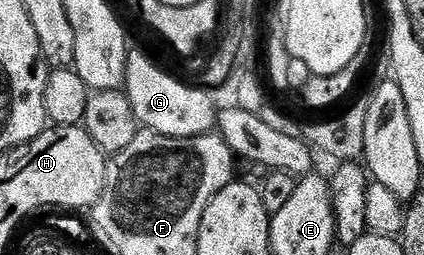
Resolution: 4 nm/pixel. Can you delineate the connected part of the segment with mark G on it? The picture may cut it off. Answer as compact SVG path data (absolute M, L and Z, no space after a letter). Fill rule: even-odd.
M143 52L127 53L125 91L133 102L133 114L146 131L165 134L169 138L206 136L216 127L217 107L211 101L212 93L202 87L190 88L175 76L162 72Z

